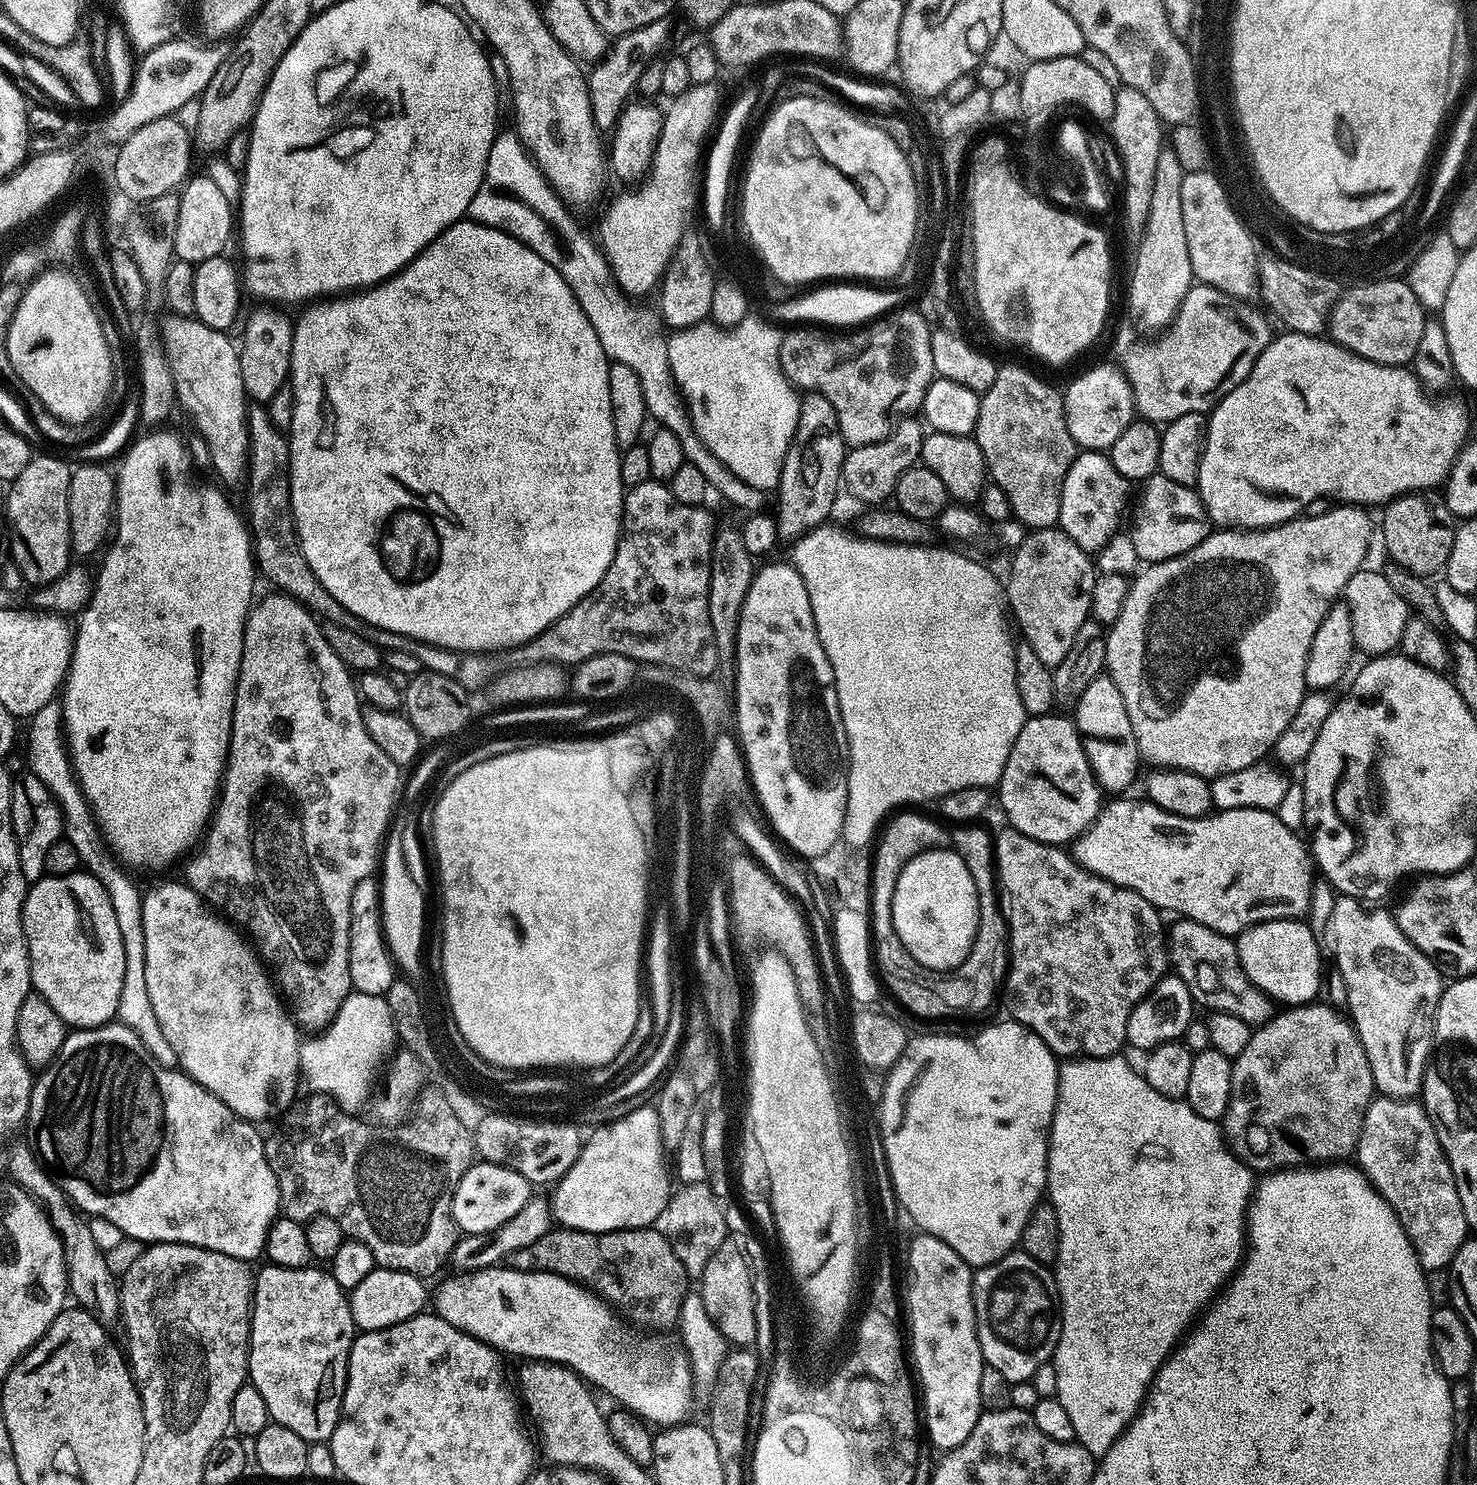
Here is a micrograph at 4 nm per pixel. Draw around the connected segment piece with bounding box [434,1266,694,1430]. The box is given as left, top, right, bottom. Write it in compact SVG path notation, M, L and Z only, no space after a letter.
M511 1266L483 1268L467 1274L452 1274L434 1292L434 1304L435 1300L436 1315L450 1322L450 1326L489 1344L501 1354L509 1352L512 1356L524 1356L520 1358L528 1362L542 1360L569 1368L597 1393L605 1392L610 1399L617 1400L619 1407L657 1429L675 1428L689 1419L694 1389L692 1363L679 1339L660 1332L664 1330L641 1330L633 1326L603 1296L597 1296L592 1289L574 1280L553 1272L519 1272Z

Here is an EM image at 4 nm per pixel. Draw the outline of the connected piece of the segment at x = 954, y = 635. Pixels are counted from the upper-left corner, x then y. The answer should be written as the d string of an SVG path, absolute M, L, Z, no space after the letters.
M825 522L811 528L806 533L808 556L791 557L790 563L798 570L802 582L806 582L806 594L810 594L814 626L826 650L826 658L830 658L830 666L834 670L842 726L848 739L848 805L842 839L853 850L864 850L869 847L868 843L873 843L886 817L895 813L901 806L922 806L918 804L924 804L927 800L939 802L946 794L954 794L954 790L991 789L999 785L1002 770L1006 770L1006 758L1010 758L1014 738L1018 738L1018 730L1022 730L1026 713L1022 706L1022 698L1018 698L1016 644L1008 633L1010 620L1006 615L1005 601L1002 599L1002 584L1001 581L1000 584L996 581L995 574L986 565L955 552L956 548L952 546L931 548L928 542L893 544L889 540L872 540L869 536L857 534L855 531L847 532L846 529L832 523Z

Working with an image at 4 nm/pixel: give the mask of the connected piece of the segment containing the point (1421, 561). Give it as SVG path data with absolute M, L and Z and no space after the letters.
M1436 490L1408 492L1397 500L1388 501L1383 509L1384 521L1379 521L1378 532L1384 535L1387 559L1410 570L1416 576L1432 578L1439 573L1450 558L1450 546L1454 546L1454 534L1458 523L1443 495Z

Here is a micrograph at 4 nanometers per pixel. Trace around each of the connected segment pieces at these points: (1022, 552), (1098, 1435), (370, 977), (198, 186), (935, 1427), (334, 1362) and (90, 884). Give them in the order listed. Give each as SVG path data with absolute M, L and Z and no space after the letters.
M1053 526L1029 531L1027 535L1025 535L1022 544L1011 553L1010 558L1012 558L1012 569L1008 572L1008 584L1006 580L1006 604L1010 609L1011 617L1014 619L1015 625L1017 622L1021 632L1024 634L1024 636L1022 636L1023 643L1028 644L1030 650L1034 650L1034 654L1038 654L1039 660L1046 662L1048 668L1057 668L1062 662L1062 658L1066 658L1066 654L1070 654L1070 650L1074 646L1074 638L1078 638L1078 630L1090 618L1092 610L1092 591L1096 585L1096 578L1098 575L1098 569L1094 563L1093 557L1089 555L1087 551L1084 551L1082 546L1074 542L1073 538L1068 537L1063 529L1059 526Z
M1117 1054L1072 1058L1059 1065L1056 1109L1048 1135L1046 1196L1056 1210L1060 1231L1054 1263L1056 1289L1060 1295L1060 1337L1054 1353L1058 1374L1055 1397L1062 1402L1066 1414L1070 1417L1070 1423L1074 1425L1075 1443L1090 1450L1090 1454L1097 1458L1105 1456L1110 1446L1114 1446L1116 1439L1136 1419L1152 1387L1156 1372L1176 1351L1182 1337L1193 1327L1197 1317L1215 1301L1226 1282L1237 1275L1246 1255L1248 1212L1254 1195L1254 1173L1229 1147L1221 1125L1210 1118L1202 1118L1202 1114L1194 1114L1187 1099L1175 1100L1154 1090L1150 1082L1146 1082L1143 1071L1122 1057L1123 1055Z
M369 878L354 886L354 898L350 902L350 982L362 994L384 996L397 979L398 969L384 940L380 884Z
M207 174L200 176L193 175L179 189L181 205L178 209L177 233L174 234L174 252L175 259L185 260L194 266L206 262L206 258L214 258L221 255L225 251L224 247L228 244L228 239L234 236L234 204L226 198L226 194L222 194L222 190L218 190L218 185L210 182Z
M916 1234L908 1248L908 1324L912 1327L910 1360L916 1363L915 1375L922 1393L922 1420L933 1449L957 1448L974 1430L982 1411L978 1398L978 1382L985 1368L984 1355L978 1342L976 1311L972 1297L973 1269L946 1242L933 1236Z
M271 1262L255 1273L252 1282L252 1325L248 1339L248 1380L266 1401L271 1423L294 1430L309 1444L331 1441L344 1405L348 1359L358 1335L348 1305L349 1293L334 1282L331 1271L320 1266L287 1268Z
M77 870L68 876L43 875L35 881L28 889L28 897L24 899L24 913L22 914L24 923L24 933L28 943L28 953L30 954L30 978L32 987L39 996L46 998L50 1006L58 1013L58 1018L62 1018L65 1024L73 1029L78 1028L97 1028L103 1024L117 1019L118 998L122 998L122 978L126 974L126 950L122 946L122 930L118 930L118 918L114 914L114 906L110 906L110 894L102 886L98 878L94 878L92 873L87 870Z

